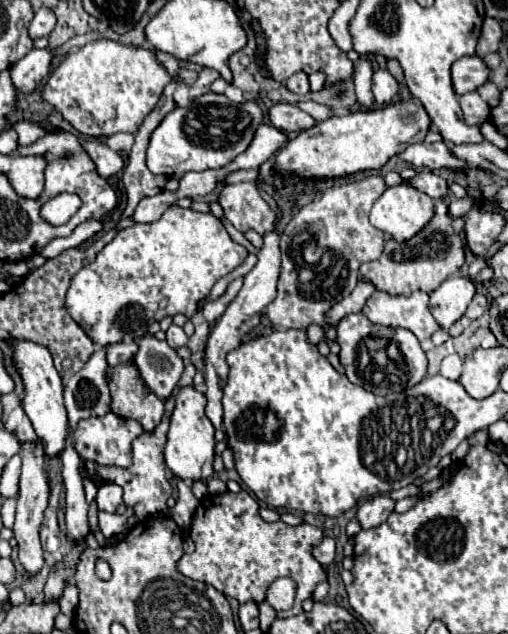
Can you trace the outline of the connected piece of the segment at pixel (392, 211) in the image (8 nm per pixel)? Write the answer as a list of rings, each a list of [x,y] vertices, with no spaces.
[[[408,185],[388,187],[370,211],[372,225],[400,243],[420,233],[432,217],[432,199]]]

